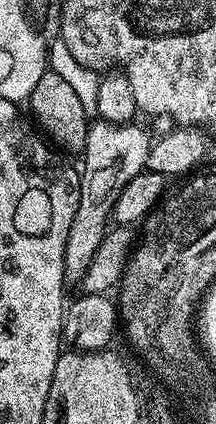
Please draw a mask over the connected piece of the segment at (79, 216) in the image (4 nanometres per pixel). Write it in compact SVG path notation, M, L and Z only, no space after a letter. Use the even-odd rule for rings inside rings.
M95 121L87 128L85 149L81 153L79 204L73 225L69 225L69 241L65 241L63 277L68 284L78 284L82 280L85 269L89 269L89 261L93 261L93 253L97 253L97 245L106 237L113 219L112 200L133 177L145 170L153 139L146 126L137 124L135 121L118 125Z

